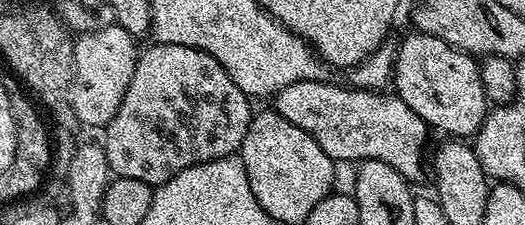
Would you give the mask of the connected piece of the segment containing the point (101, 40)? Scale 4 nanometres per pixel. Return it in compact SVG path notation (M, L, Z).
M114 24L100 25L74 39L74 89L70 103L83 126L105 128L109 120L117 116L117 108L121 108L121 100L125 100L129 80L133 80L133 68L140 56L135 46L137 39Z

